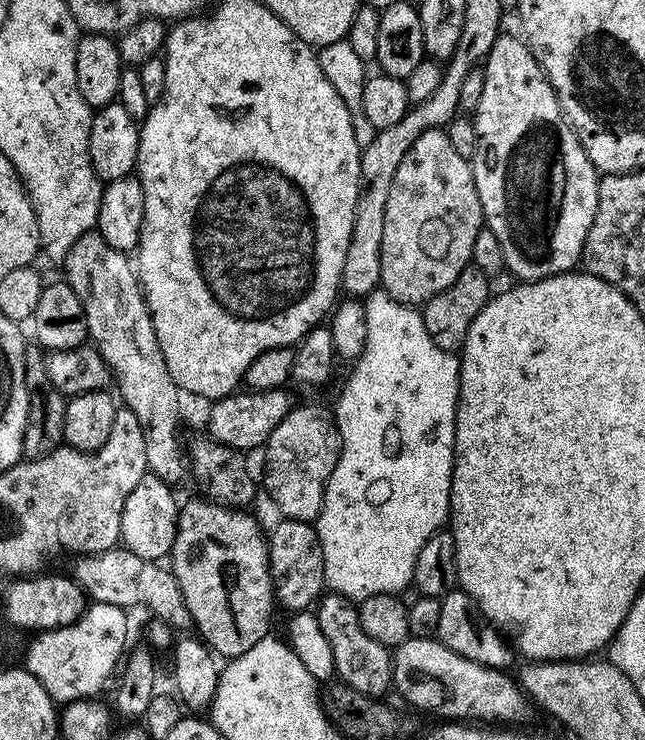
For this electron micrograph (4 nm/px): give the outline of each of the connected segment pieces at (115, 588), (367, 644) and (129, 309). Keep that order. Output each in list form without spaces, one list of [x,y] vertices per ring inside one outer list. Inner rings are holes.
[[[123,546],[90,556],[80,556],[77,561],[72,570],[73,579],[92,602],[114,604],[125,610],[130,606],[144,604],[152,611],[151,615],[155,619],[166,622],[173,631],[188,632],[195,627],[192,615],[186,609],[181,587],[171,569],[155,561],[139,558]]]
[[[334,591],[321,595],[314,608],[318,618],[318,626],[322,626],[322,634],[330,641],[330,651],[334,654],[334,666],[339,683],[349,684],[367,696],[383,697],[392,683],[392,652],[385,644],[374,642],[366,630],[362,630],[362,622],[358,622],[358,607],[345,596]]]
[[[97,231],[87,232],[71,247],[70,254],[62,262],[64,280],[76,292],[85,314],[87,335],[97,341],[98,354],[103,358],[112,371],[114,384],[123,398],[125,407],[142,422],[142,430],[146,438],[146,462],[149,473],[160,476],[163,480],[177,482],[186,476],[186,452],[180,449],[180,436],[176,431],[180,428],[180,396],[181,389],[174,383],[162,357],[161,347],[154,332],[152,315],[150,315],[147,299],[128,262],[129,257],[112,246]]]

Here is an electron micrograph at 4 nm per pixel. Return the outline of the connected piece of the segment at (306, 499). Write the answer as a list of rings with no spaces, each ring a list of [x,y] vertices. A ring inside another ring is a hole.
[[[297,403],[286,414],[286,418],[274,426],[262,455],[262,488],[276,503],[279,515],[286,520],[316,521],[322,510],[330,474],[334,474],[334,466],[338,466],[340,457],[340,431],[335,415],[316,404]]]

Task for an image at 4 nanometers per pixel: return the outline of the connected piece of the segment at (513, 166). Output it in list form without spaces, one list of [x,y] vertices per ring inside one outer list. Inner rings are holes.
[[[508,34],[499,36],[490,50],[488,59],[482,65],[484,85],[480,88],[480,101],[477,102],[476,113],[474,113],[478,142],[476,143],[476,152],[470,163],[474,182],[478,186],[478,198],[482,202],[484,222],[502,246],[505,269],[509,273],[512,271],[517,276],[515,278],[517,281],[527,282],[545,280],[551,276],[563,276],[565,272],[573,271],[581,263],[586,234],[590,234],[590,222],[594,222],[594,214],[598,210],[598,186],[600,182],[598,169],[590,162],[590,158],[581,146],[572,125],[564,119],[564,111],[560,109],[560,103],[555,90],[552,88],[552,83],[548,80],[548,75],[541,70],[540,63],[534,58],[534,54],[528,48],[527,43],[519,35],[516,36],[508,36]]]

